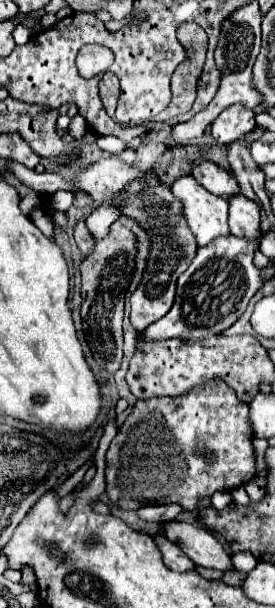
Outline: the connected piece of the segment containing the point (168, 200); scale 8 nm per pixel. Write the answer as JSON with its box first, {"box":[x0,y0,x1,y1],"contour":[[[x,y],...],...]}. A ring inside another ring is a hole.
{"box":[123,183,197,331],"contour":[[[159,183],[157,187],[149,187],[145,195],[127,199],[127,203],[123,203],[123,213],[137,219],[139,225],[145,227],[153,239],[147,271],[143,275],[141,285],[137,287],[137,291],[131,297],[131,325],[137,331],[143,331],[147,325],[159,321],[171,309],[177,277],[189,267],[191,259],[195,257],[197,241],[191,235],[183,219],[183,213],[179,211],[179,201],[171,195],[169,185]]]}

